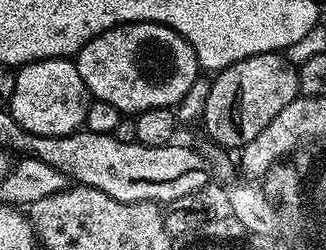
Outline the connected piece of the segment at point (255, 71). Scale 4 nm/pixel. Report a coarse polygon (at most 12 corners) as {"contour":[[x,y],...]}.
{"contour":[[282,54],[211,79],[201,123],[242,149],[299,96]]}

